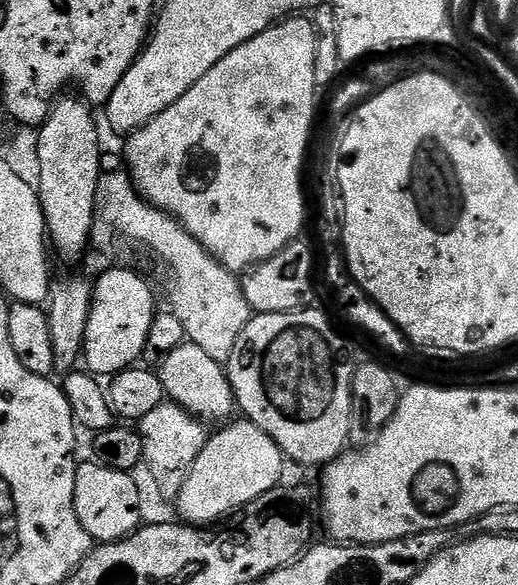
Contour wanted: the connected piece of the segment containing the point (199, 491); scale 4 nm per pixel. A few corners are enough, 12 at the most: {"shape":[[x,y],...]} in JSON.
{"shape":[[246,418],[220,427],[177,497],[214,525],[280,487],[283,451]]}

